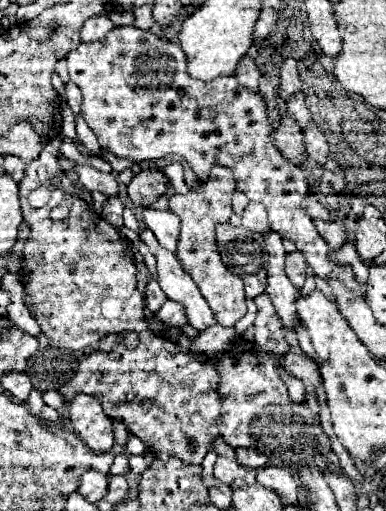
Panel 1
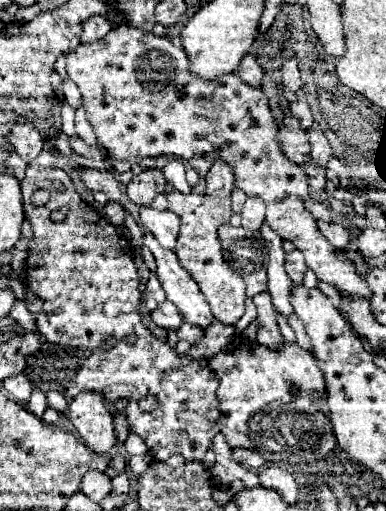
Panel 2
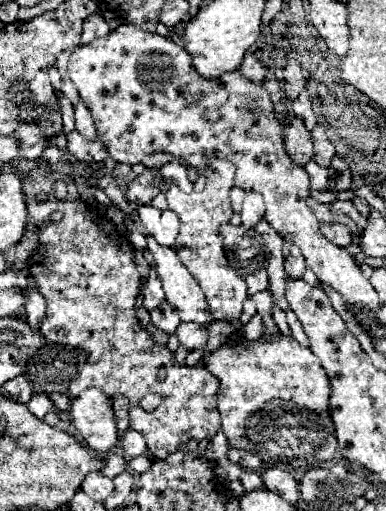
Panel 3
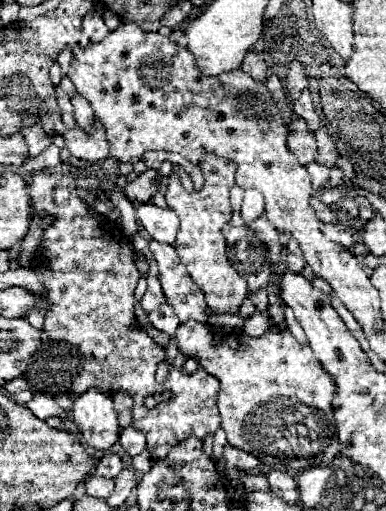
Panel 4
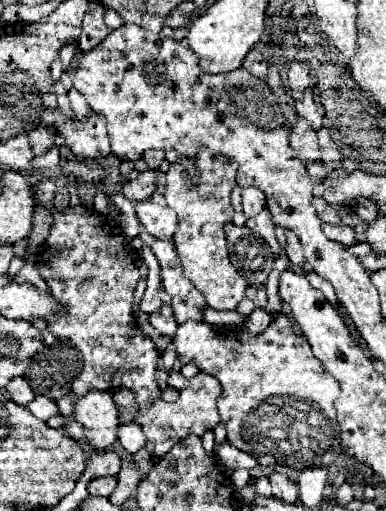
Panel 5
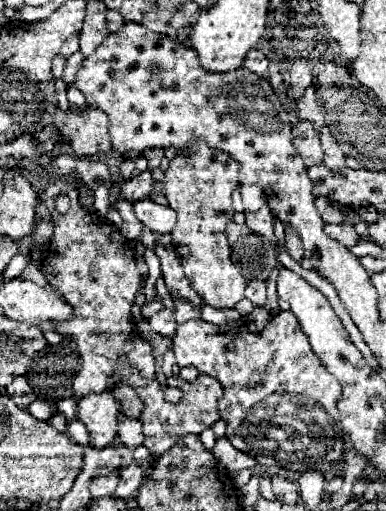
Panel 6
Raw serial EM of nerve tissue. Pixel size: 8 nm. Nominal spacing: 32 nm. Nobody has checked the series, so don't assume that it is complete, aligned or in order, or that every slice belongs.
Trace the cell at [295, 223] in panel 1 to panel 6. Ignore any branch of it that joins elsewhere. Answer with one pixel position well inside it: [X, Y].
[157, 96]

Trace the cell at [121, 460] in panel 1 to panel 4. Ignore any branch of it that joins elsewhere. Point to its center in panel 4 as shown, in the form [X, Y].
[112, 466]

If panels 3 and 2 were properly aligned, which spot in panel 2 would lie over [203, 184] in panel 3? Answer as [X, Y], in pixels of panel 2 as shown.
[203, 184]

